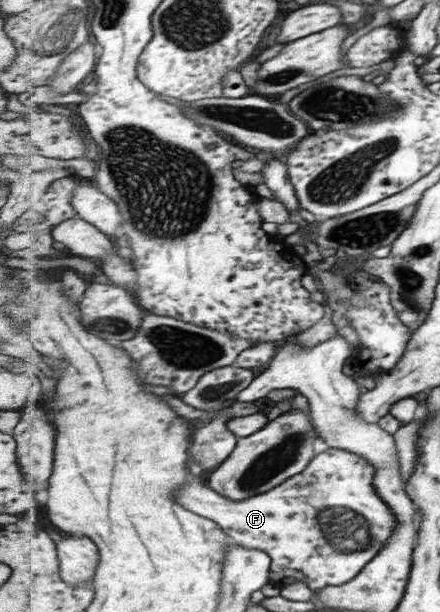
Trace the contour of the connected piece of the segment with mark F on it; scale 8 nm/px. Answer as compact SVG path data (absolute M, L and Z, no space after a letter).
M322 447L319 455L302 473L284 480L278 487L263 494L238 501L193 480L177 489L175 496L188 511L219 523L236 544L265 551L273 561L273 581L276 581L276 569L280 571L280 577L292 577L294 573L296 581L300 581L302 573L302 581L314 587L314 591L320 591L330 585L344 585L352 581L382 551L397 526L395 513L374 487L374 476L375 467L365 457L339 447Z

